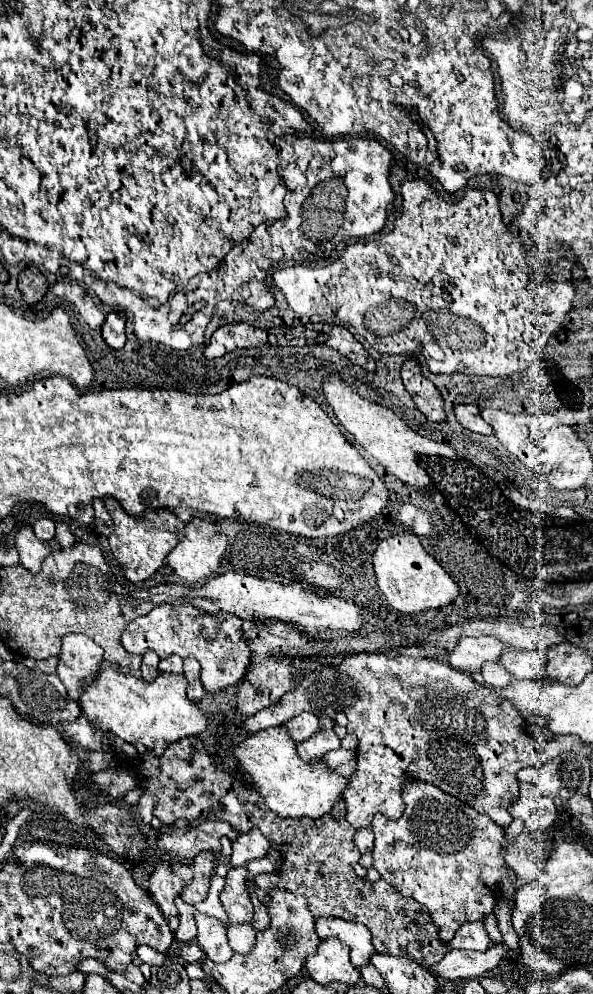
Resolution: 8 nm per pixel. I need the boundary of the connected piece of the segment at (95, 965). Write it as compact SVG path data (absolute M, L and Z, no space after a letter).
M84 959L84 961L78 965L78 971L82 971L82 973L98 973L98 975L106 977L106 967L104 967L102 961L98 961L98 959Z

